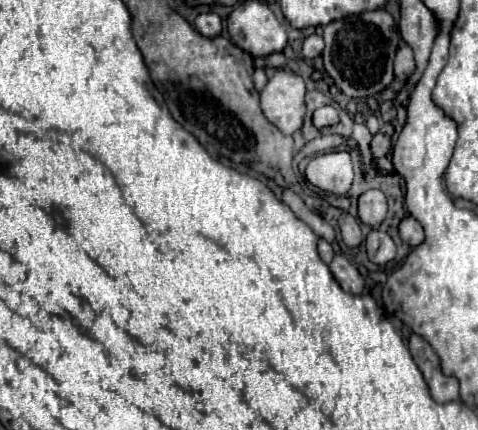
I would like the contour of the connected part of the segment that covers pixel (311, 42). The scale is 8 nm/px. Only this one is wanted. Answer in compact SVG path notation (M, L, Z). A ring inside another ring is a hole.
M312 34L312 36L308 36L308 38L304 40L302 54L304 54L304 58L312 60L312 58L316 58L316 56L322 54L322 48L324 48L324 40L322 40L318 34Z

